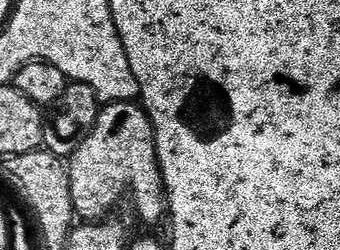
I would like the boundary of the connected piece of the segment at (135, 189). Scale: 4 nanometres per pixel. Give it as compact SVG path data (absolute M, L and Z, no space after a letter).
M139 101L109 102L103 107L86 140L82 140L79 148L67 159L68 179L70 180L70 196L76 209L75 217L88 224L95 224L107 219L108 214L124 197L132 197L132 206L136 214L152 226L166 214L166 191L164 177L160 171L160 158L156 155L156 129L148 119L148 113Z

